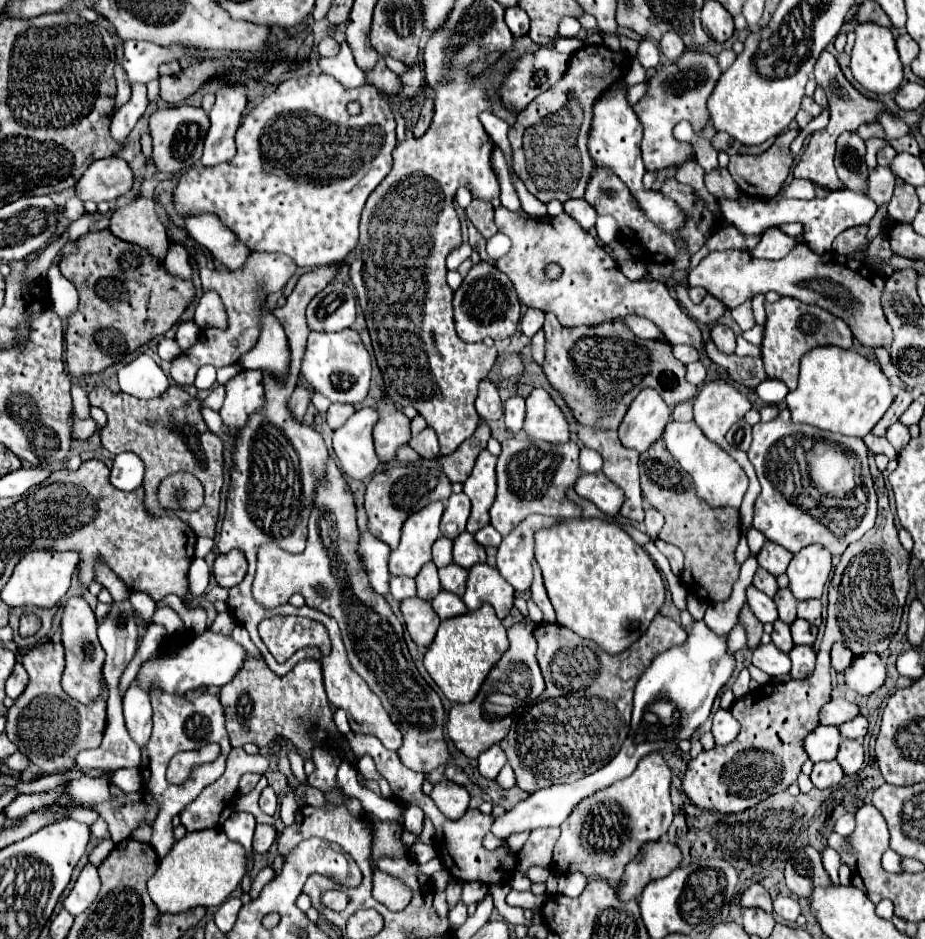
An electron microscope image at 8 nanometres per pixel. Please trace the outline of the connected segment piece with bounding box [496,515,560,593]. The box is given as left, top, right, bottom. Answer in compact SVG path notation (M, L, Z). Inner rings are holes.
M530 515L508 533L498 547L498 571L514 587L524 593L532 585L532 559L534 559L534 533L560 519Z

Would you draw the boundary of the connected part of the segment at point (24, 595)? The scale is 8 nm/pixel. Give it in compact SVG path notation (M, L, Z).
M30 551L16 565L10 581L2 589L2 601L10 607L18 605L36 605L36 607L54 607L62 601L70 587L70 579L78 567L80 555L76 551Z

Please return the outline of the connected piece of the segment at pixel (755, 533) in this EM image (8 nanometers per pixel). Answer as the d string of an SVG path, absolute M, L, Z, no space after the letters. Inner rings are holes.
M754 527L749 528L746 537L750 548L750 555L757 555L766 542L766 538L760 531L754 529Z

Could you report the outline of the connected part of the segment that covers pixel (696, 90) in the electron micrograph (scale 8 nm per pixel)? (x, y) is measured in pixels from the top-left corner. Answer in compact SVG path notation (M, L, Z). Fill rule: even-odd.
M686 49L678 57L678 61L658 67L654 77L648 79L648 89L644 97L634 105L634 113L638 115L644 129L640 149L642 149L642 159L647 171L678 169L678 165L684 165L686 161L690 161L694 149L690 143L682 143L674 137L674 127L684 119L690 121L696 133L706 127L710 119L706 101L712 95L720 75L722 71L714 55Z

